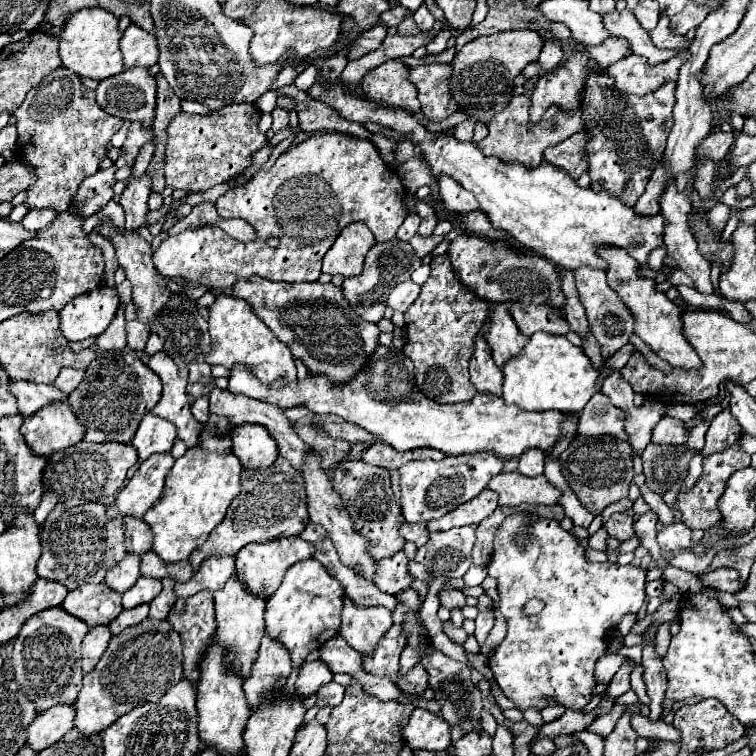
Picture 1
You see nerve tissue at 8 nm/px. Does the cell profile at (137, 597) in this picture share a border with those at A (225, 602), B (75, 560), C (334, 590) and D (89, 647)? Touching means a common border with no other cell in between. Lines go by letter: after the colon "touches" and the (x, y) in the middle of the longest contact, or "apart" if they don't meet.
A: apart
B: apart
C: apart
D: apart

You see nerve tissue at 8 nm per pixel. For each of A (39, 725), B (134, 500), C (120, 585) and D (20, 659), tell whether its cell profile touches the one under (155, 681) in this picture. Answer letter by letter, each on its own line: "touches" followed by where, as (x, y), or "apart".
A: touches (74, 716)
B: apart
C: apart
D: touches (80, 688)

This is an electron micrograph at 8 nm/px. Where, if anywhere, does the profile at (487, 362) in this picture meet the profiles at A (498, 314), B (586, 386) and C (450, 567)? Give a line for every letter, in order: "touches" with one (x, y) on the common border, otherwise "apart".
A: touches (490, 351)
B: touches (502, 380)
C: apart

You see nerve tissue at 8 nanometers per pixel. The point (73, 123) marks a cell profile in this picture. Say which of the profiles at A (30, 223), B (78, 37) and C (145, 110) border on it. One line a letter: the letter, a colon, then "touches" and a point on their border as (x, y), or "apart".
A: touches (47, 207)
B: touches (72, 70)
C: touches (104, 109)

